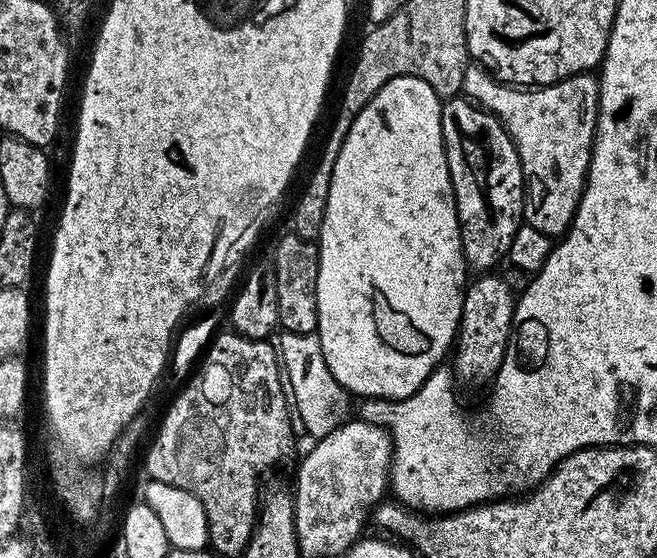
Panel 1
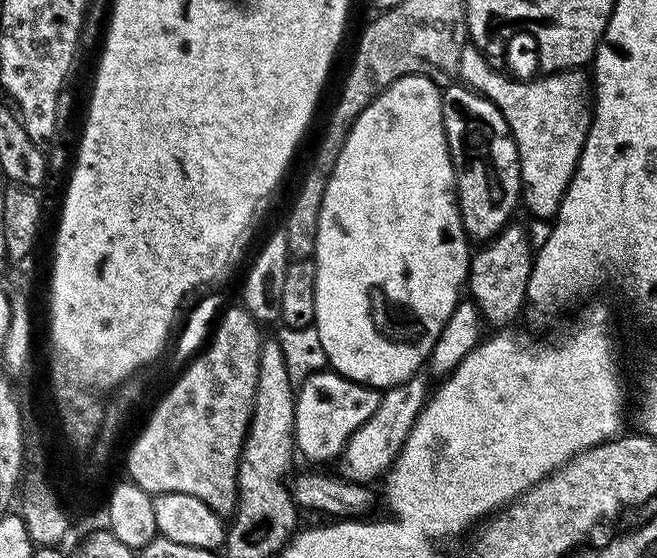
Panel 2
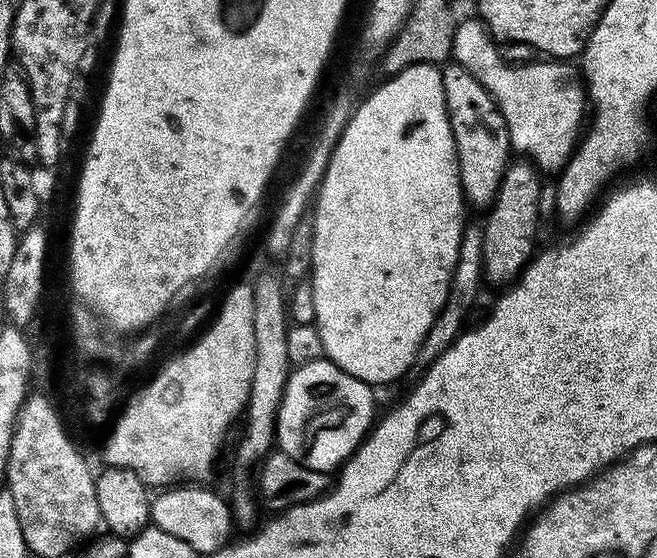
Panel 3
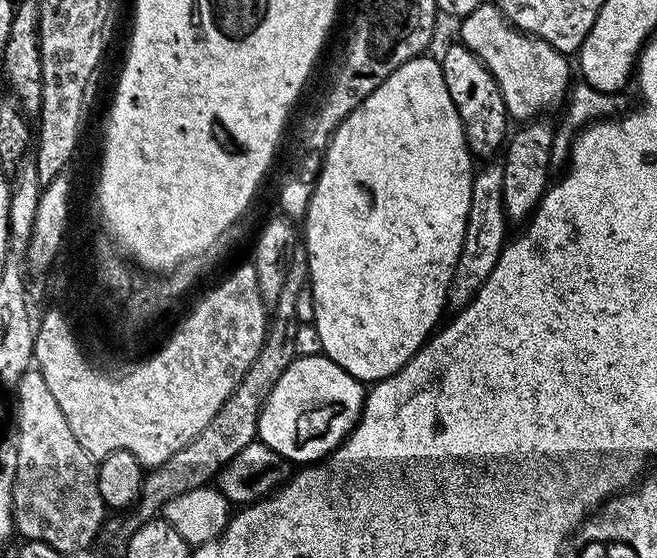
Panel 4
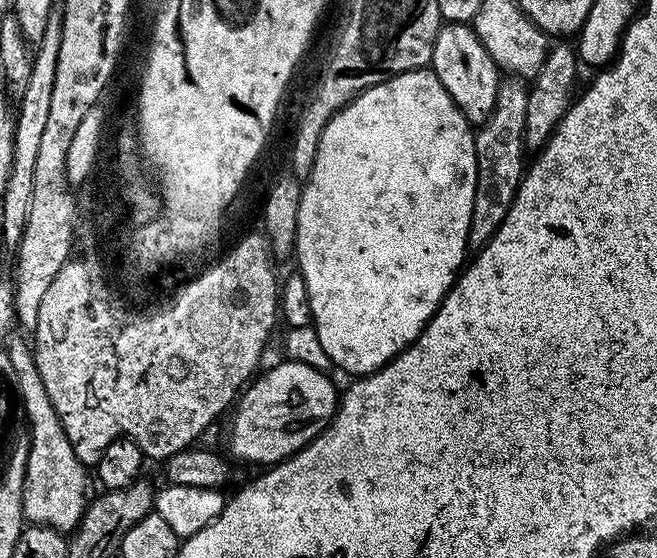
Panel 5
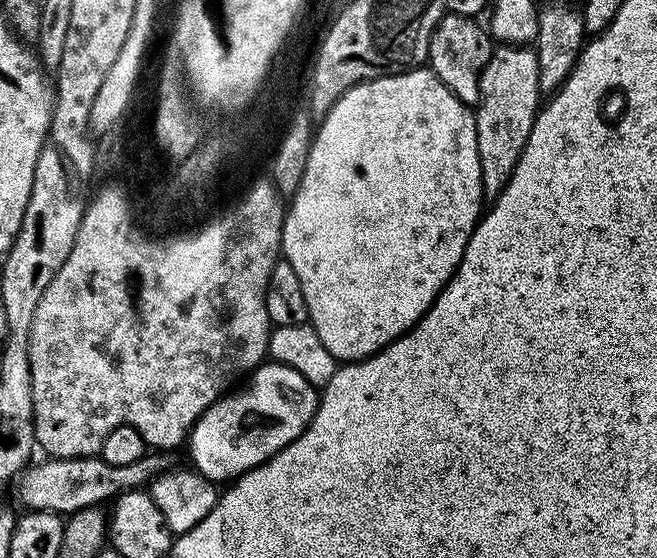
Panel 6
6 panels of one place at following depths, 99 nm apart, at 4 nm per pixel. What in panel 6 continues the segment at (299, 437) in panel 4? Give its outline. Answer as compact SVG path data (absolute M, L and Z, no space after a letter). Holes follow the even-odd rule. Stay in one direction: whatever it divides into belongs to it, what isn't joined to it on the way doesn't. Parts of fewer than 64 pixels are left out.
M275 362L261 364L239 387L221 396L196 419L186 441L195 471L213 482L235 480L301 436L314 418L317 403L317 388L298 370Z

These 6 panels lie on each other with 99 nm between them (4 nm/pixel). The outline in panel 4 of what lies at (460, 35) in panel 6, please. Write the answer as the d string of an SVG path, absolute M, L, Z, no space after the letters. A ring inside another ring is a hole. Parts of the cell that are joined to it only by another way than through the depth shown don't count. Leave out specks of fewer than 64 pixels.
M453 42L444 53L438 56L440 61L440 69L442 70L442 78L446 78L446 90L450 94L450 102L454 102L454 106L458 110L458 118L462 122L462 130L464 137L468 143L468 151L473 157L488 156L484 158L492 158L492 156L501 151L506 143L506 137L509 135L510 117L506 110L506 102L502 102L502 90L498 86L498 82L494 78L494 74L490 74L490 70L478 58L478 54L474 54L465 44Z

